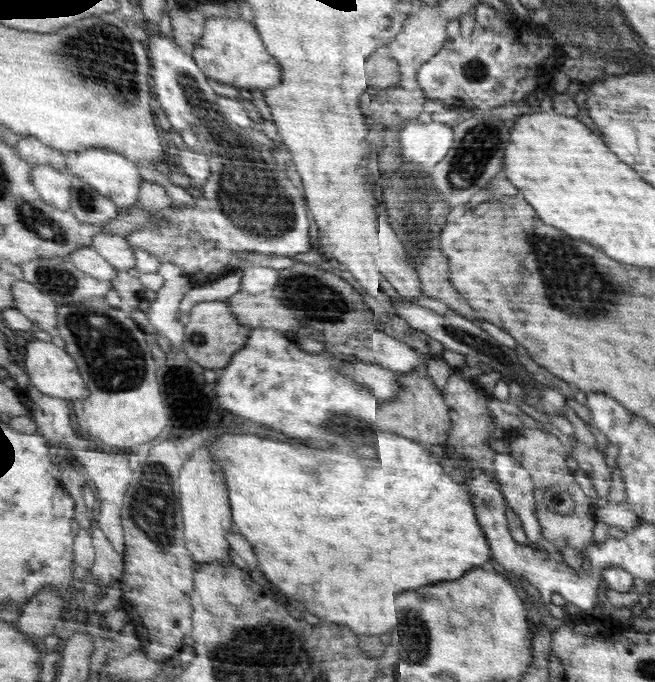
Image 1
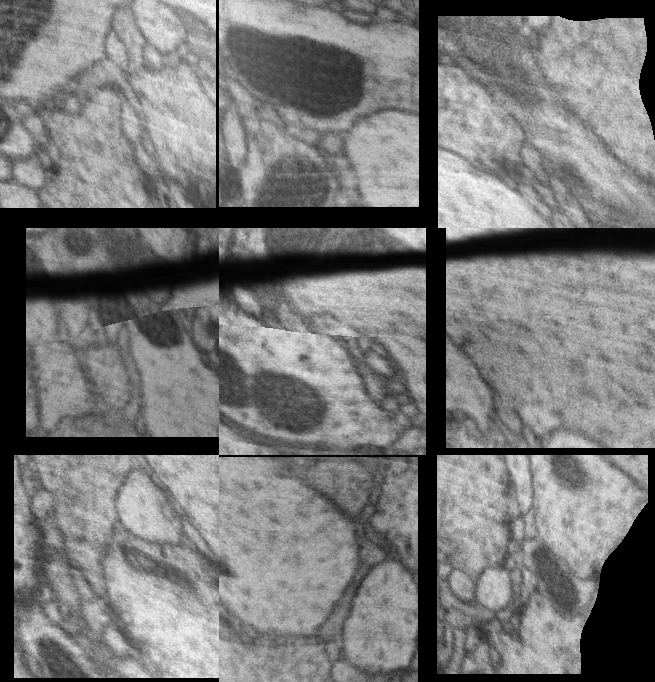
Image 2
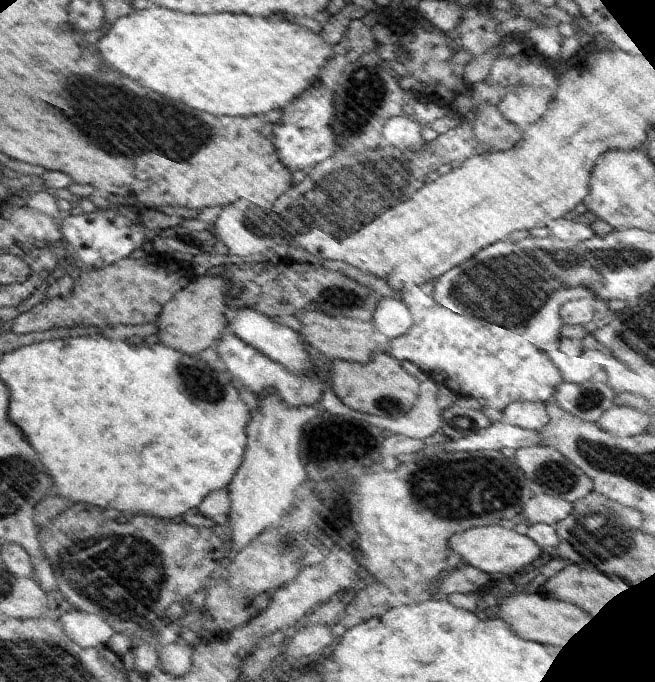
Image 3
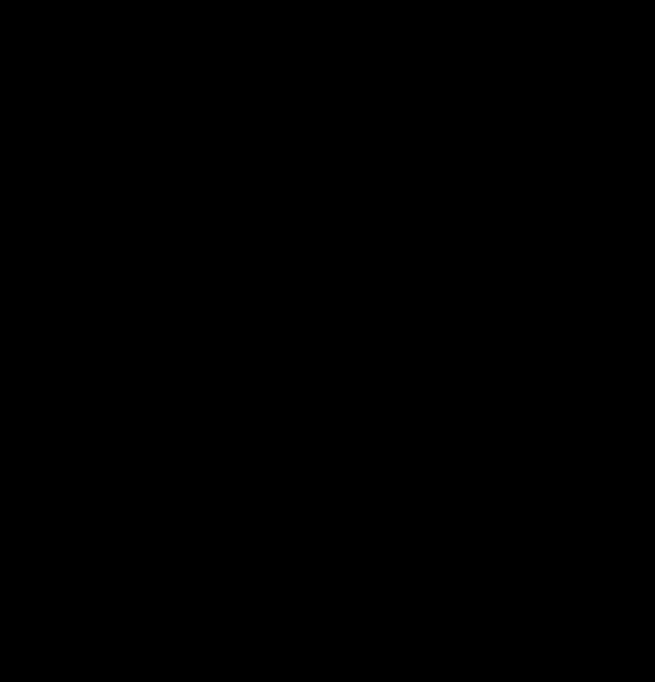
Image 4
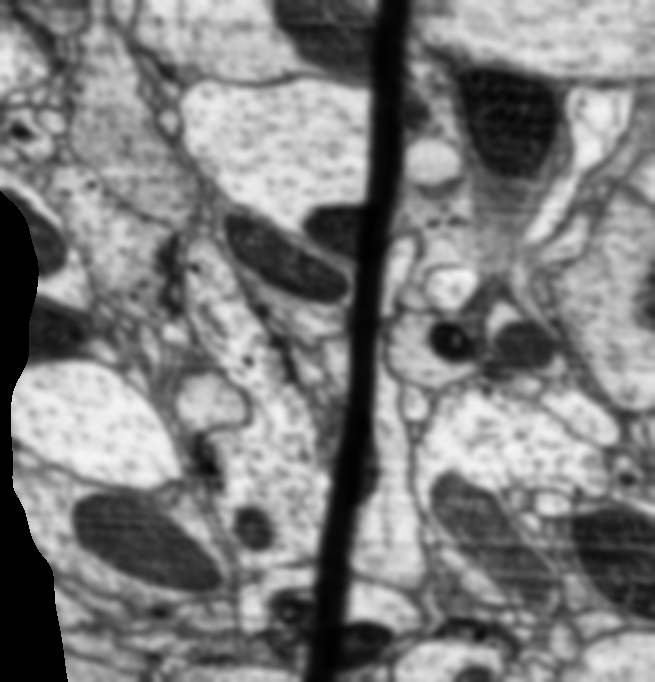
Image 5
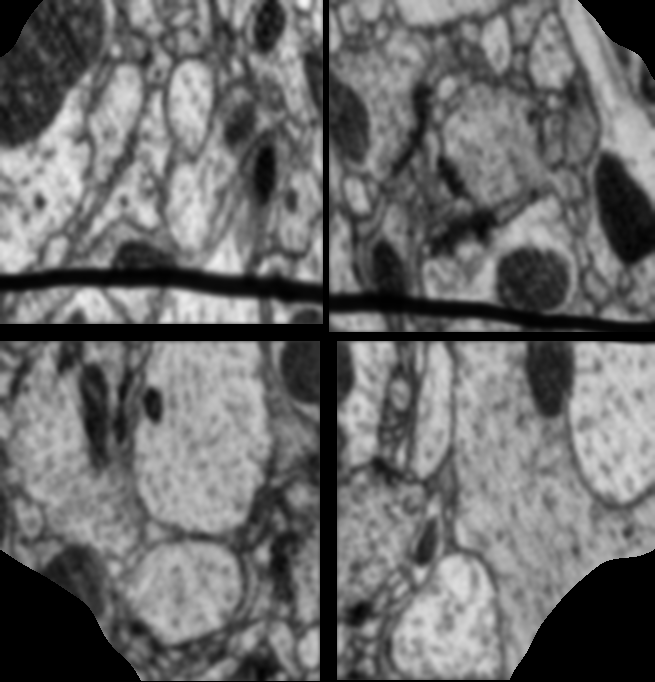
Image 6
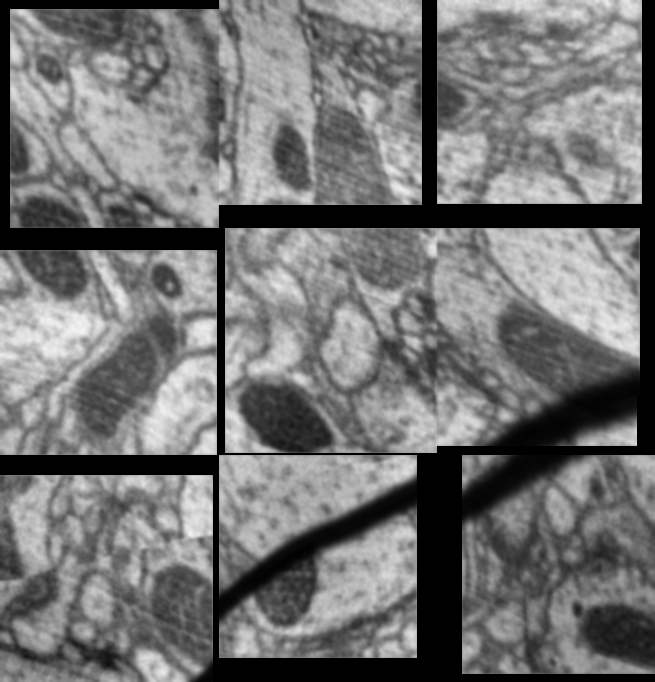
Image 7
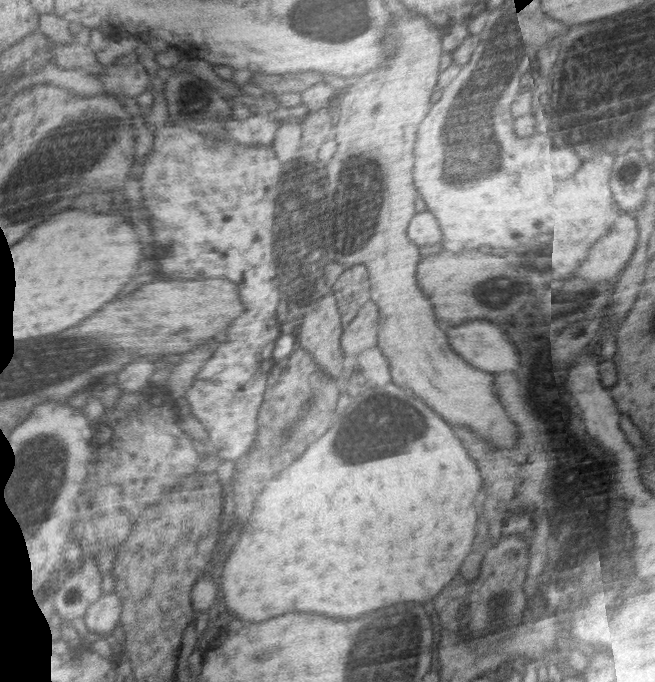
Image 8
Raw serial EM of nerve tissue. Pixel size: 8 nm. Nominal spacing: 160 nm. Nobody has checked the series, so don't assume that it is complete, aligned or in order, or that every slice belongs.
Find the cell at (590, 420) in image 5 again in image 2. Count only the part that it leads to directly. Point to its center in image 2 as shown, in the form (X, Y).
(16, 198)

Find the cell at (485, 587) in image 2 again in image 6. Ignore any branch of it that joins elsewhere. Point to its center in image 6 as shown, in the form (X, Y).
(314, 645)

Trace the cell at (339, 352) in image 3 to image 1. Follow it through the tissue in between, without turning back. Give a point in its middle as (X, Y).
(259, 309)

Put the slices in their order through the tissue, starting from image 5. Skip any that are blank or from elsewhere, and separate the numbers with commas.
5, 8, 7, 3, 1, 6, 2

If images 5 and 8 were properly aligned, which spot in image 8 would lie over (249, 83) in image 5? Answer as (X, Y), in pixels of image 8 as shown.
(298, 614)

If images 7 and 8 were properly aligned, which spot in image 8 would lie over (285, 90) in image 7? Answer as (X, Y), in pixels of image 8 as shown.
(368, 143)

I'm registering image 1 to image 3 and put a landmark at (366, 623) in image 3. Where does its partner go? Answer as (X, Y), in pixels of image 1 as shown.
(67, 493)

